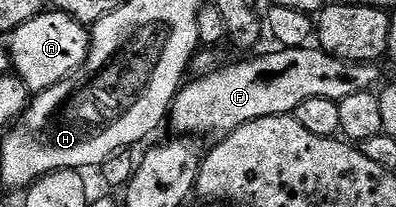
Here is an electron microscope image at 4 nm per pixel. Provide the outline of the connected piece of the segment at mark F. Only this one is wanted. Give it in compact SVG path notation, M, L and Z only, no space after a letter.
M299 46L293 50L276 48L273 51L273 54L260 54L237 66L213 68L207 74L193 77L193 82L185 81L170 111L170 126L172 122L175 133L180 136L231 134L242 124L266 116L292 114L302 100L314 100L314 96L340 103L346 96L372 90L380 78L379 65L342 60L319 48Z

